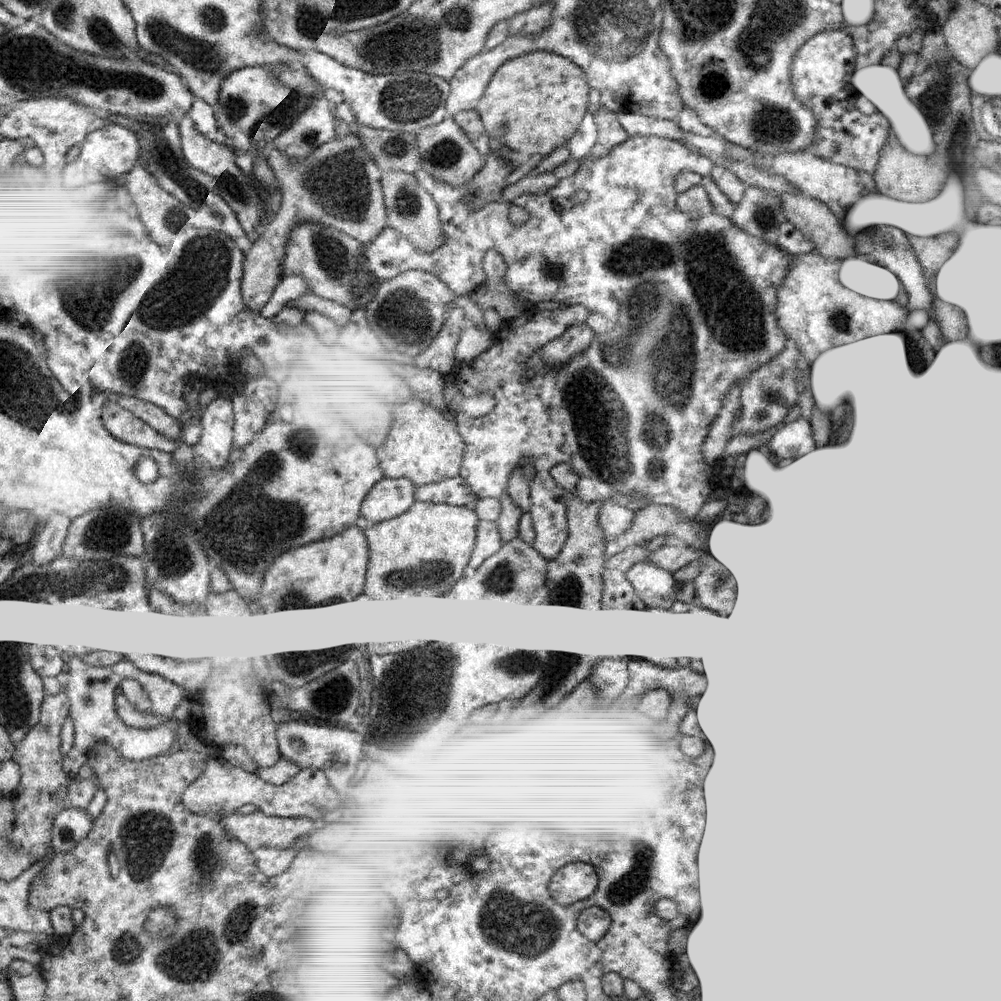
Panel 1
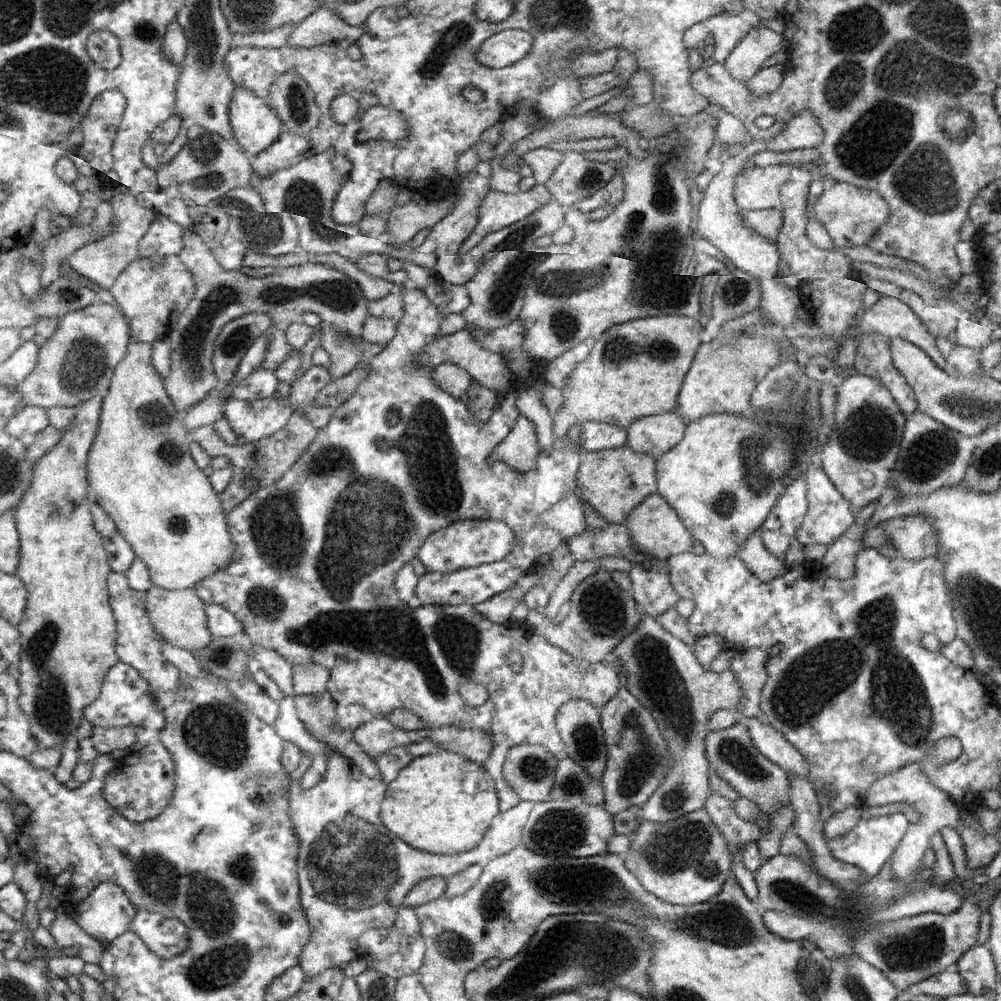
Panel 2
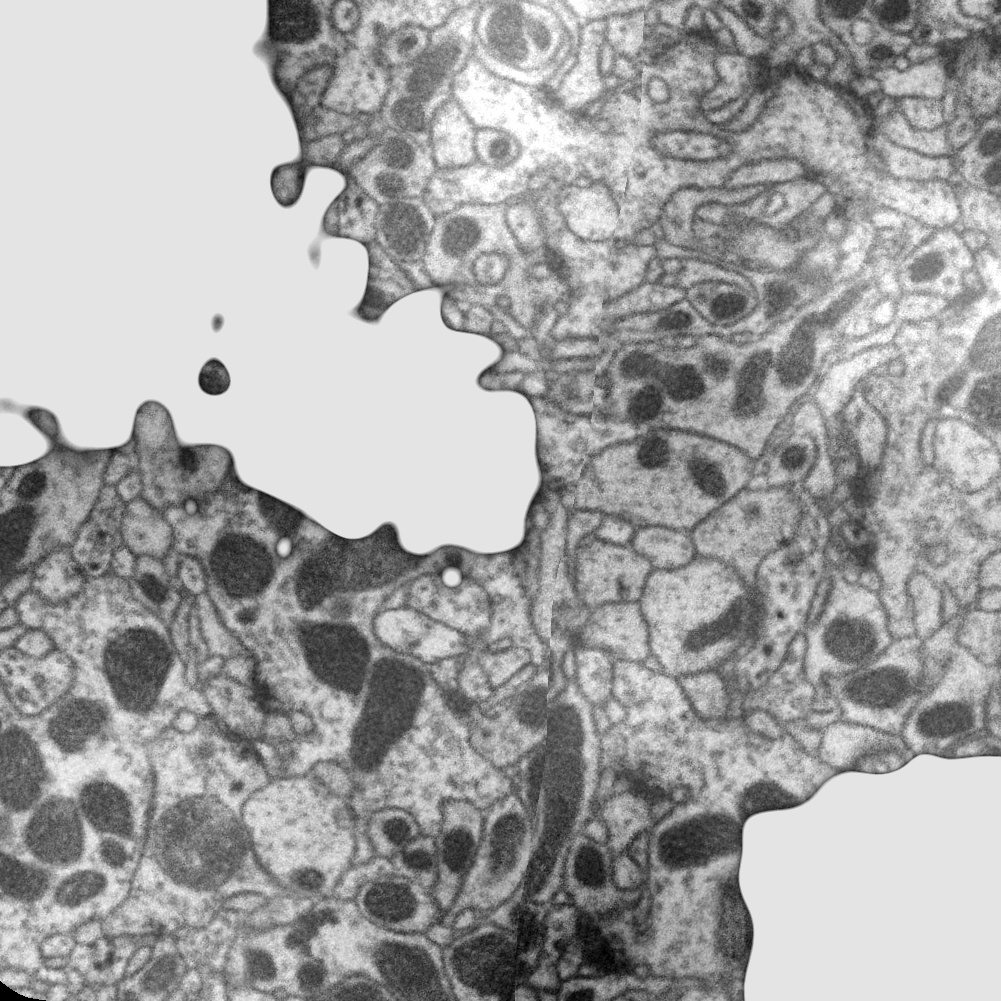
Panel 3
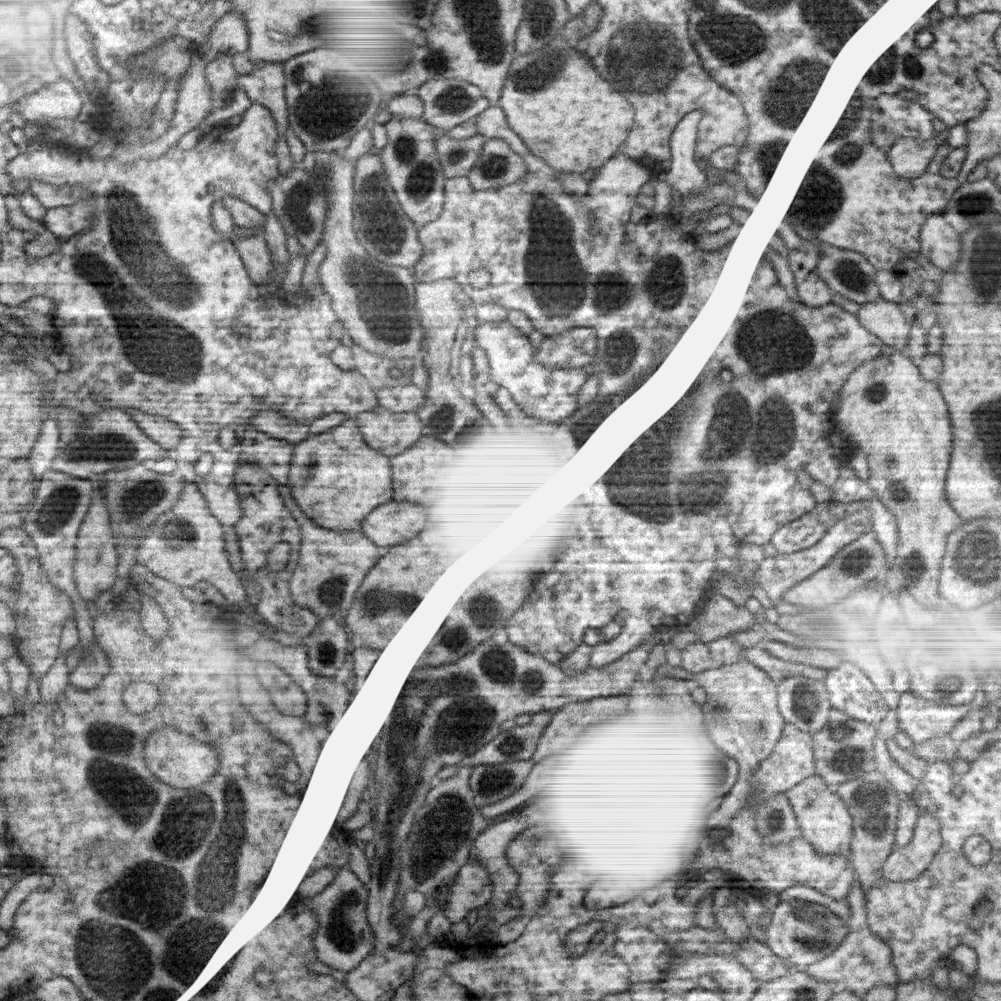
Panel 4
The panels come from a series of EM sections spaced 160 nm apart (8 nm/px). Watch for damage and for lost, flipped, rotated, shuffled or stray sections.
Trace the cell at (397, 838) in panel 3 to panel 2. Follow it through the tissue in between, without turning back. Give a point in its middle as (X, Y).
(528, 768)

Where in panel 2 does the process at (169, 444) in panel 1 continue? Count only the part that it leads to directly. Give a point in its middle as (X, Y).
(912, 536)

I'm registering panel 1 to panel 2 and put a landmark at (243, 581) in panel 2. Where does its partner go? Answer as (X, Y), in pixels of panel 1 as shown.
(768, 281)

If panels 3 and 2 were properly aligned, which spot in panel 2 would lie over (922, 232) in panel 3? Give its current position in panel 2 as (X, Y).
(727, 32)

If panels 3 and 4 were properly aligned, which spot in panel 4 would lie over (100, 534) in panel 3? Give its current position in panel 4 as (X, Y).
(912, 284)

